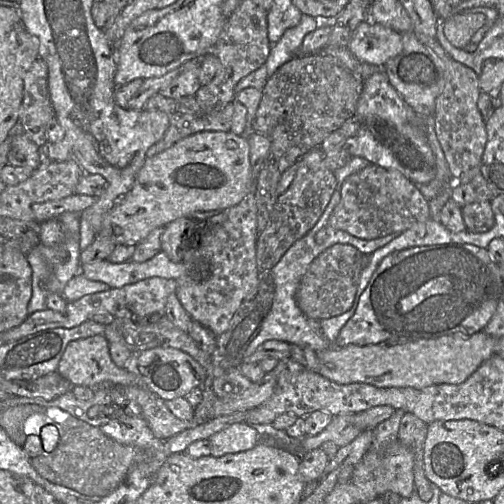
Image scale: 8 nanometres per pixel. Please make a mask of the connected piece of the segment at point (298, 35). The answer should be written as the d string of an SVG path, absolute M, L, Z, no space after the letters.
M302 14L299 24L287 29L282 37L271 46L265 62L269 78L283 64L297 56L304 37L320 26L320 19Z

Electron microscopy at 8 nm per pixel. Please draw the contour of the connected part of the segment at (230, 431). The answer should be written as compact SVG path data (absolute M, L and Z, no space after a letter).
M246 422L234 423L213 434L208 442L210 456L221 457L247 451L259 443L259 434Z

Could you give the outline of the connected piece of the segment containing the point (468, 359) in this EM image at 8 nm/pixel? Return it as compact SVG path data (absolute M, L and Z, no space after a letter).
M485 331L472 335L450 334L430 339L394 338L379 344L359 346L350 344L331 347L316 352L319 360L317 373L338 384L365 383L379 388L413 387L425 388L438 384L460 384L464 382L485 360L495 354L495 341Z

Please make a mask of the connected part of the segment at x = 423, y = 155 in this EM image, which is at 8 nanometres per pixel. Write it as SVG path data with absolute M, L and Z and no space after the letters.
M383 70L373 73L363 81L355 116L359 120L359 129L355 136L347 138L345 142L345 147L352 157L362 157L372 164L397 170L412 181L418 190L434 177L439 181L446 181L450 185L454 183L436 137L434 116L421 117L416 114L391 85Z

